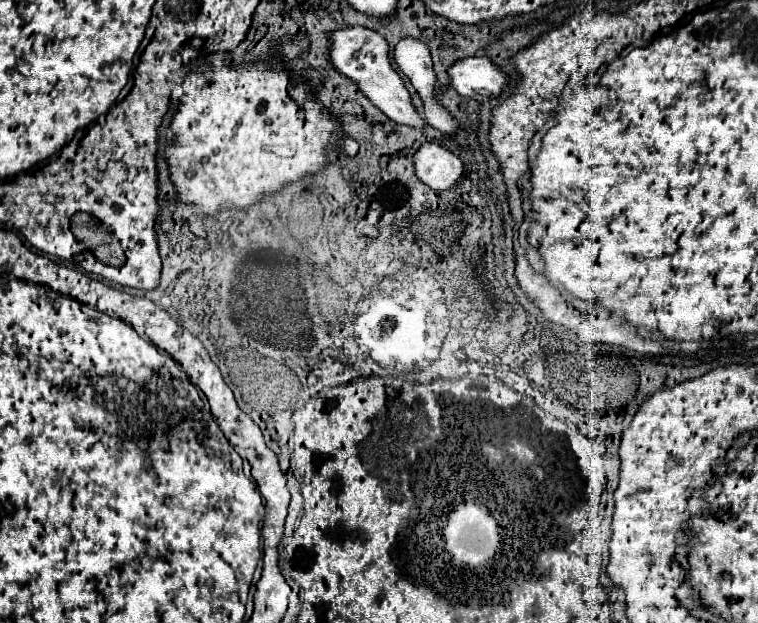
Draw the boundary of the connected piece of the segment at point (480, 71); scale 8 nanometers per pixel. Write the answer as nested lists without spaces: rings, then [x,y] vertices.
[[[485,56],[461,58],[447,70],[451,86],[463,96],[477,102],[497,98],[507,78]]]

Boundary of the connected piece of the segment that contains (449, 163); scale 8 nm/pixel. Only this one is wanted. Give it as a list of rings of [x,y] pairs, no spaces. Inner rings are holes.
[[[425,142],[417,150],[417,156],[413,156],[413,166],[417,178],[433,190],[451,188],[463,172],[461,160],[447,148],[433,142]]]

